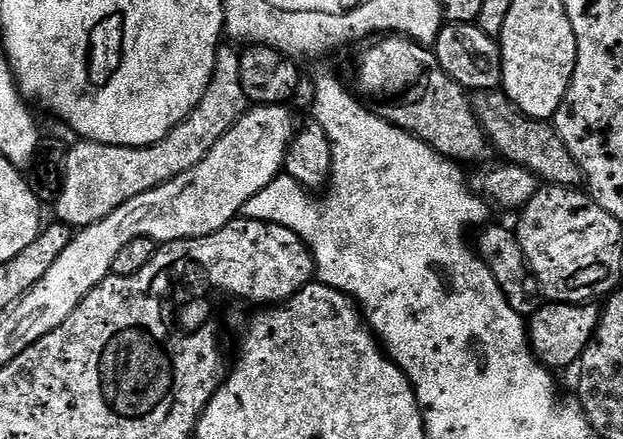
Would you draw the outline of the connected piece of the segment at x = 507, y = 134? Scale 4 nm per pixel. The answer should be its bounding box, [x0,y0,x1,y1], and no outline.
[473,91,585,187]

